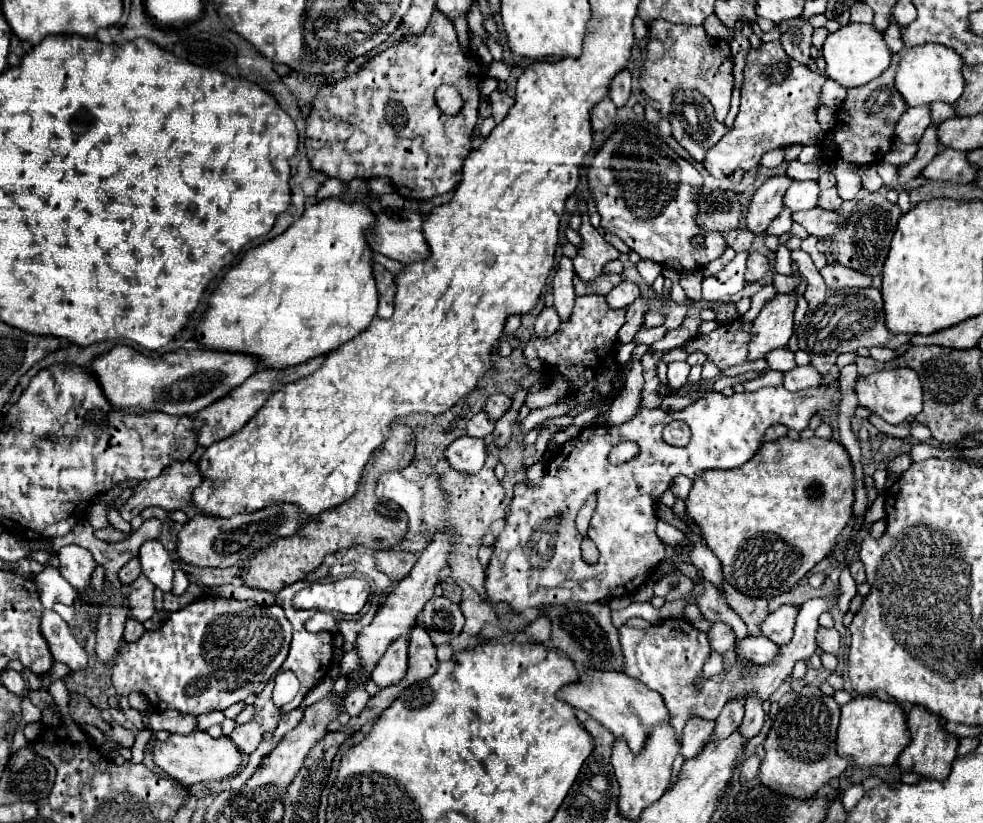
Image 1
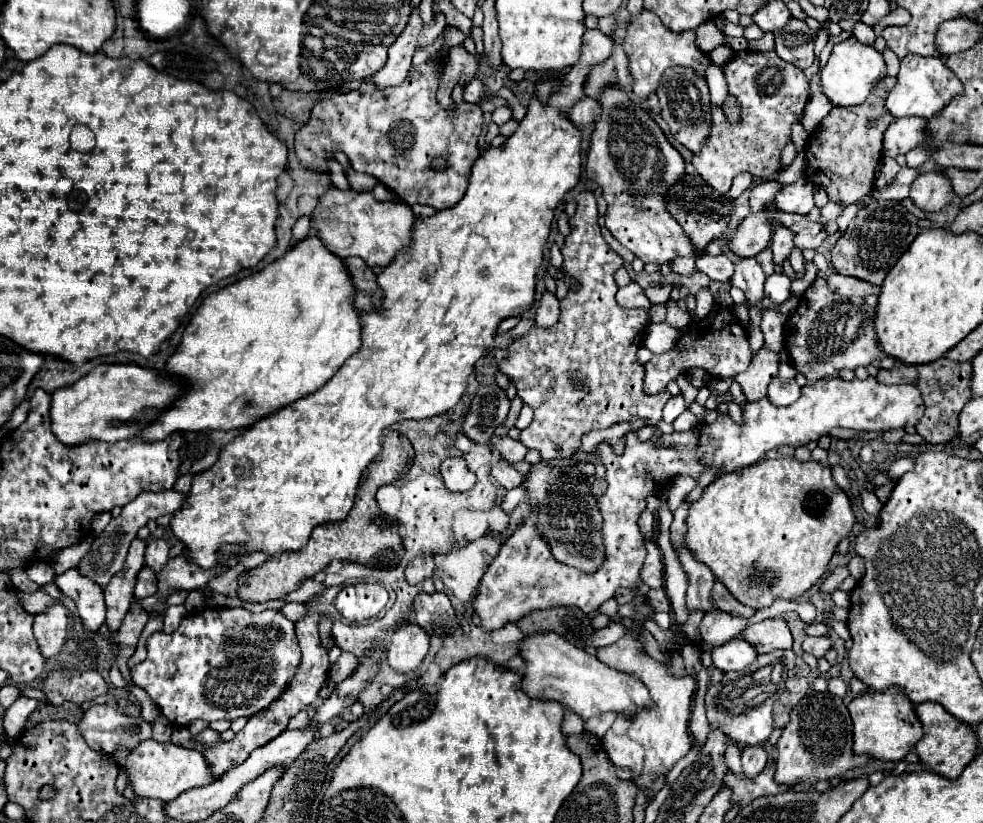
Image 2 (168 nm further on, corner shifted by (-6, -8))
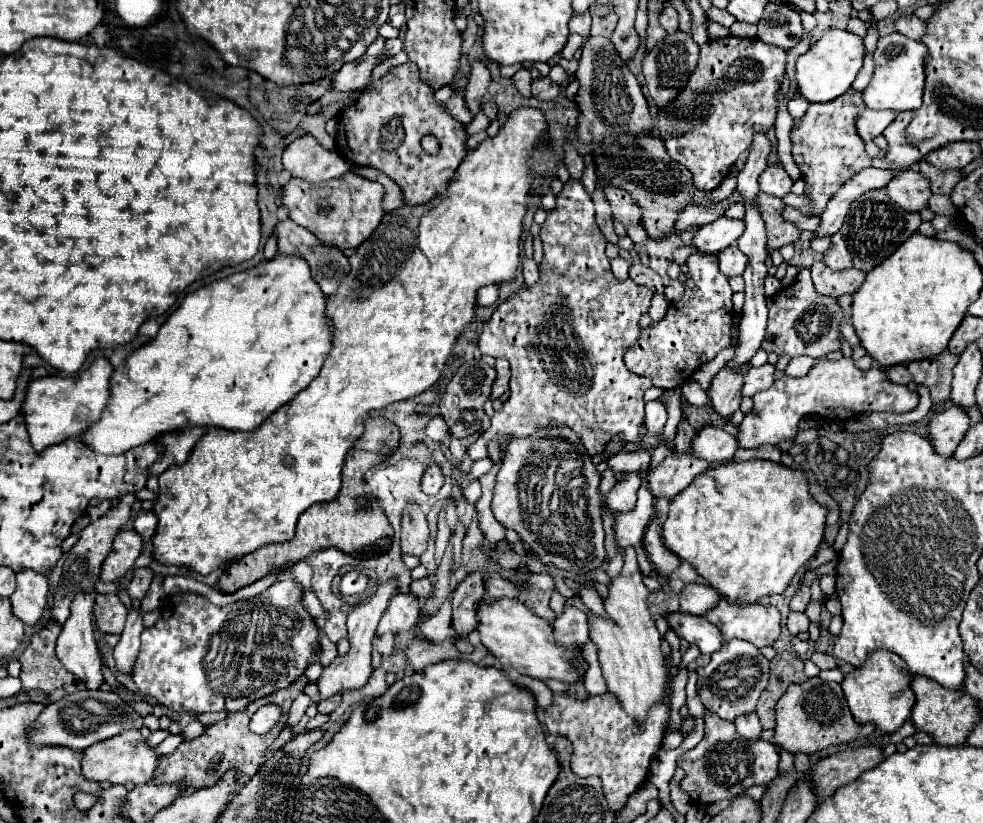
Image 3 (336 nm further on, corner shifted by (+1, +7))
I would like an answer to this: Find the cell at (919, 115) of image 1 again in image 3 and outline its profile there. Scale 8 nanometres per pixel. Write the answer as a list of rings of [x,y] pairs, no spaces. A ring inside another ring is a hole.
[[[865,110],[863,116],[859,116],[857,120],[859,136],[865,142],[871,142],[873,138],[883,134],[883,130],[895,120],[895,116],[897,116],[895,110]]]

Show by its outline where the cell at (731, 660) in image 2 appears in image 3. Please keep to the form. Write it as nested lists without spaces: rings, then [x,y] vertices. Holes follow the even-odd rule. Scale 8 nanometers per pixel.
[[[675,612],[669,618],[669,626],[689,640],[689,644],[699,646],[703,654],[713,654],[723,648],[723,634],[721,630],[711,624],[705,616],[687,616],[685,612]]]

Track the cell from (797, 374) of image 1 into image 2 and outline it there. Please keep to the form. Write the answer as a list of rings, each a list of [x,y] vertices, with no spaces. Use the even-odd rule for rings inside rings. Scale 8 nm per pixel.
[[[774,377],[770,381],[768,387],[768,399],[774,405],[790,405],[798,399],[800,395],[800,387],[796,381],[780,381],[778,377]]]

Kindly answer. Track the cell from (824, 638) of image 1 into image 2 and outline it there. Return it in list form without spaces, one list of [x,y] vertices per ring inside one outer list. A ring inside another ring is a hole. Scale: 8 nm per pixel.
[[[806,637],[802,641],[802,649],[806,653],[812,653],[814,657],[824,657],[824,653],[832,647],[830,637]]]

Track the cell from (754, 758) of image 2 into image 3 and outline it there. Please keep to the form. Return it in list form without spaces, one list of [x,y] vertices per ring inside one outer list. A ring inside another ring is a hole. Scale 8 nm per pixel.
[[[747,714],[747,716],[739,716],[735,720],[735,726],[737,726],[737,734],[745,740],[757,740],[759,734],[761,734],[761,722],[757,718],[757,714]]]

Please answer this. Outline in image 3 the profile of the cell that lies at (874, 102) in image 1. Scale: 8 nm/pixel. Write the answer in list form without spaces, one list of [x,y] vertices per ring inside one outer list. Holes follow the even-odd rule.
[[[847,90],[837,100],[829,102],[813,102],[807,110],[807,114],[799,120],[795,120],[791,130],[791,142],[793,142],[793,160],[799,166],[807,190],[805,194],[813,198],[815,214],[819,216],[827,202],[835,196],[835,192],[851,180],[857,172],[869,168],[873,160],[865,152],[865,142],[857,134],[857,116],[865,112],[867,106],[863,102],[861,90]]]

